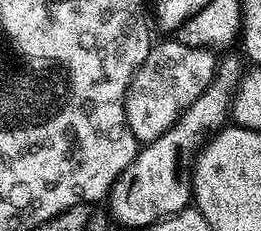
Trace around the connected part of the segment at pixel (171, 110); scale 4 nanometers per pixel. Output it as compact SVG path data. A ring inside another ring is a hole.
M169 39L162 45L154 44L147 59L135 71L129 89L125 93L125 114L138 143L159 139L174 123L203 95L217 69L218 58L204 49L192 49L176 39Z

